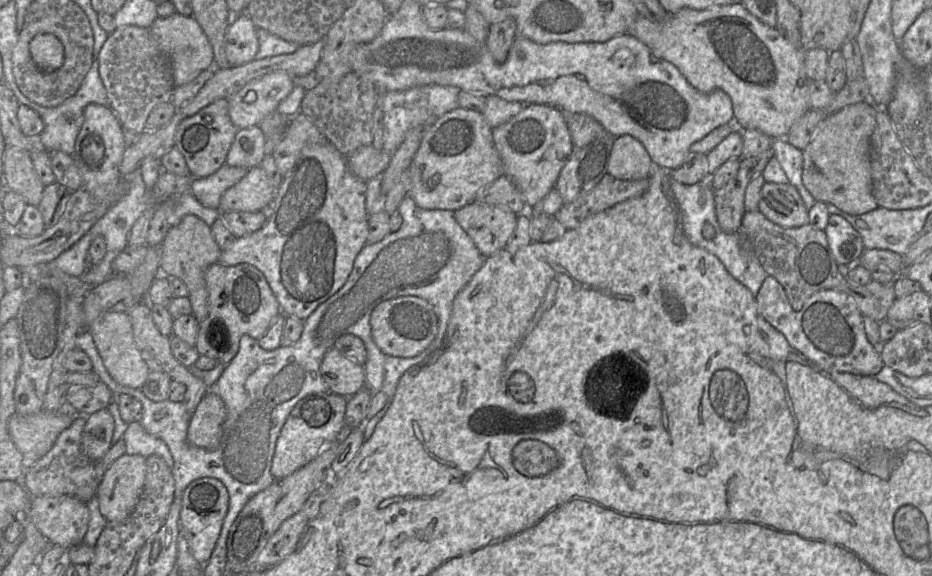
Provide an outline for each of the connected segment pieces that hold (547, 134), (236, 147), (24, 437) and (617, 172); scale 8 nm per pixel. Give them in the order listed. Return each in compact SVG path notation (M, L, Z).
M525 105L517 116L493 128L492 136L503 163L504 175L520 190L528 208L535 206L555 187L574 150L563 111L549 105Z
M259 126L238 129L225 164L247 169L259 166L266 156L264 146L265 137Z
M15 412L8 420L9 436L24 455L35 453L43 457L49 452L62 431L67 429L78 417L40 412L21 415Z
M630 135L614 138L607 173L620 180L648 179L654 170L654 164L637 139Z

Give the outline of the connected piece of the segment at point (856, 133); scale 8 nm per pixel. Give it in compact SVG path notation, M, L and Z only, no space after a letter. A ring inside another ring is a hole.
M864 101L864 102L860 102L854 105L850 105L847 106L845 108L843 108L842 110L831 114L829 116L827 116L825 119L823 119L818 126L816 127L815 131L814 131L814 135L809 143L809 145L805 148L805 150L803 150L803 172L802 172L802 182L804 184L804 186L806 187L806 189L810 192L810 194L813 196L813 198L816 200L816 202L824 202L824 203L830 203L833 204L834 206L838 207L838 209L842 210L845 213L848 213L850 215L861 215L861 214L865 214L868 213L870 211L873 211L875 209L878 208L878 204L873 196L872 193L872 177L871 177L871 163L870 163L870 139L871 136L875 130L876 127L876 120L877 120L877 108L883 108L883 107L876 107L873 103L870 103L869 101Z

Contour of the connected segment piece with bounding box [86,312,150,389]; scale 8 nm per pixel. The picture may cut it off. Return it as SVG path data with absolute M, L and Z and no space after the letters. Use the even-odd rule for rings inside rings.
M106 312L94 320L86 330L92 335L97 351L110 376L120 385L141 389L150 370L134 341L129 314Z

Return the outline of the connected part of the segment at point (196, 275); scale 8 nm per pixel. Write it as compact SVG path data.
M186 215L175 226L171 227L162 243L161 273L169 278L177 277L188 288L188 298L192 306L192 314L198 322L208 316L208 291L205 281L207 268L219 262L221 249L213 238L211 228L201 219Z

